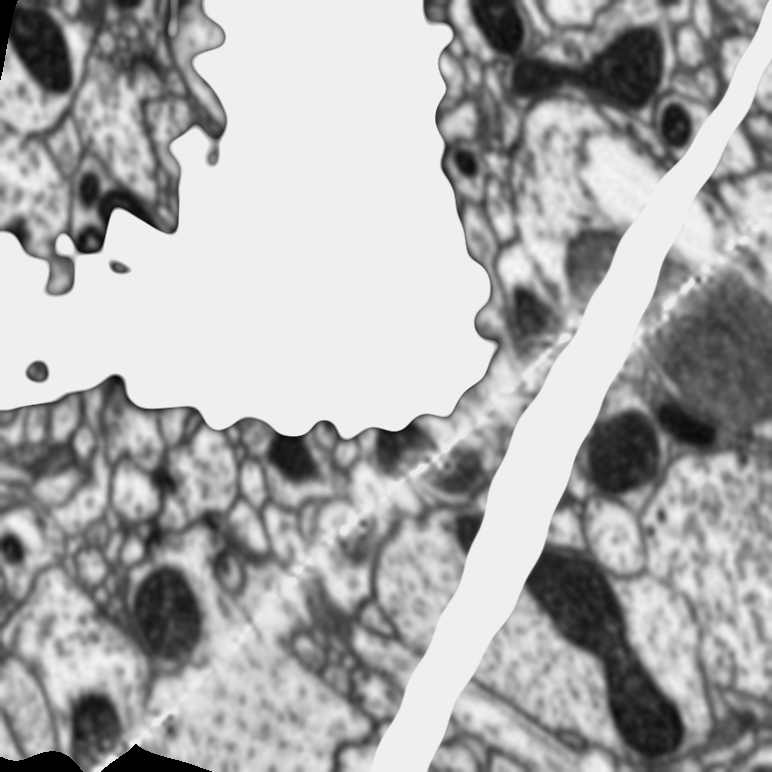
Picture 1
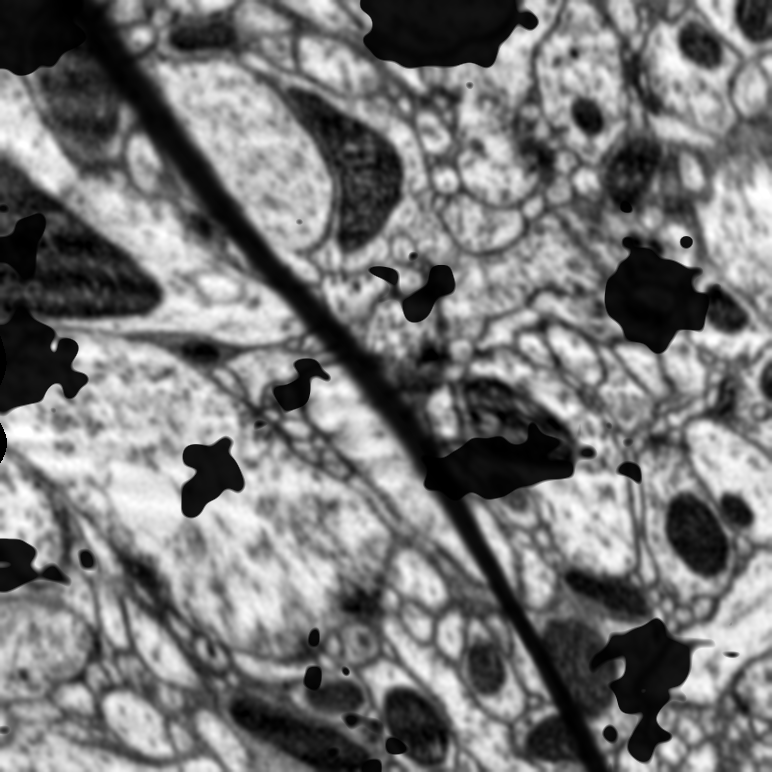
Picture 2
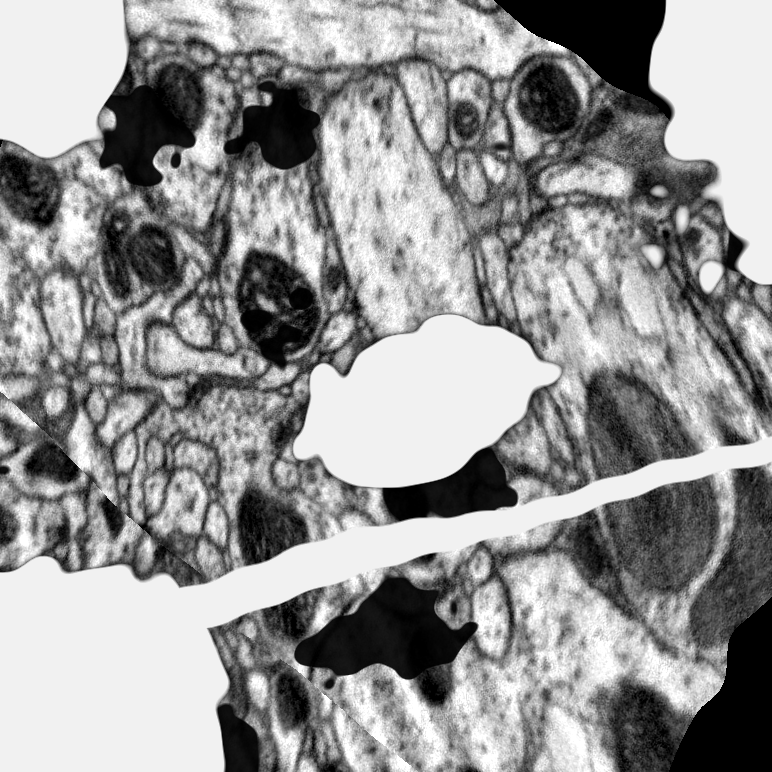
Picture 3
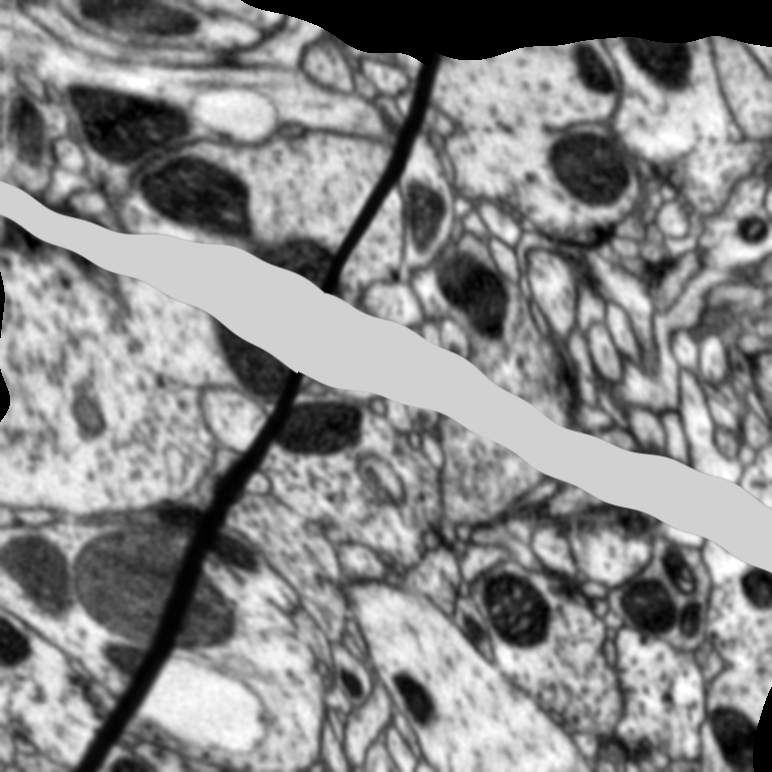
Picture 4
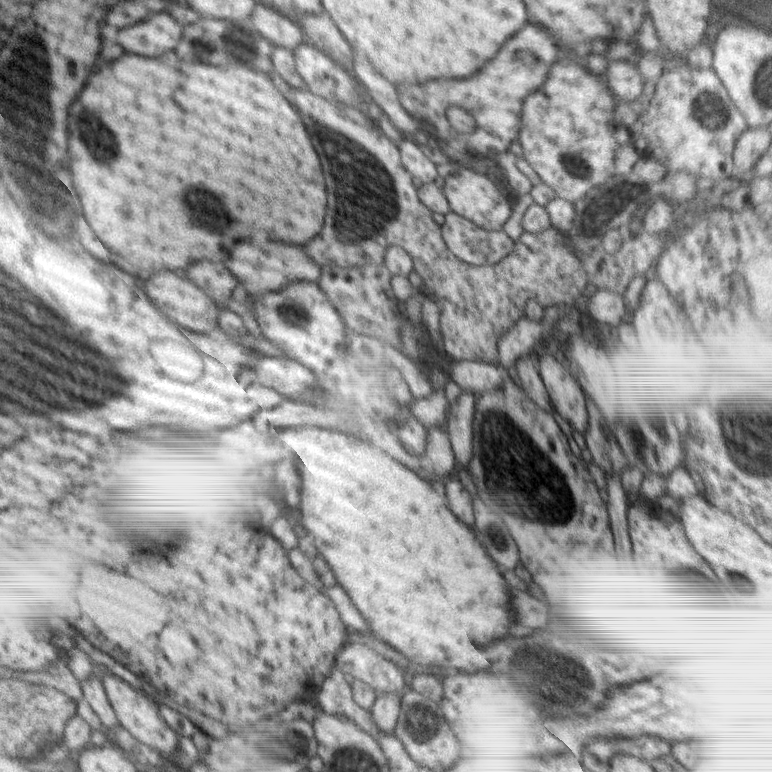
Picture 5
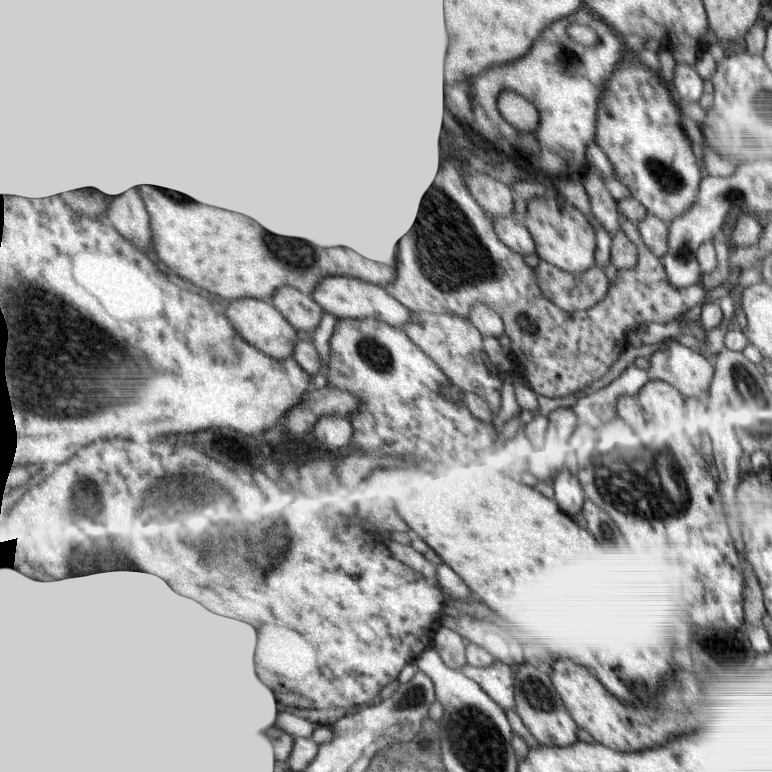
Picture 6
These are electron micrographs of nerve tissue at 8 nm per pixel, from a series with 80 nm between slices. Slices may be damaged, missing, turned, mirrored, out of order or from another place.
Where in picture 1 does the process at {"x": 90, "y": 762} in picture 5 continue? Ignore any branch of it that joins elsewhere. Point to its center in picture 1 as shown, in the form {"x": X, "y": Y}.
{"x": 769, "y": 84}

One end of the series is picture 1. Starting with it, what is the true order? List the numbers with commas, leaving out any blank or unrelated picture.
1, 4, 3, 6, 5, 2

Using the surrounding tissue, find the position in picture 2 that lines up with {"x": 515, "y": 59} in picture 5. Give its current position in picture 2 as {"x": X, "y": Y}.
{"x": 536, "y": 6}

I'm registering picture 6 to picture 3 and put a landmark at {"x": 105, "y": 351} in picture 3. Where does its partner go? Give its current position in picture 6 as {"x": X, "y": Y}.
{"x": 719, "y": 310}

